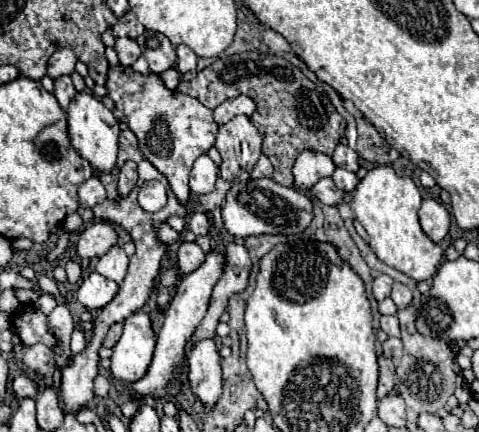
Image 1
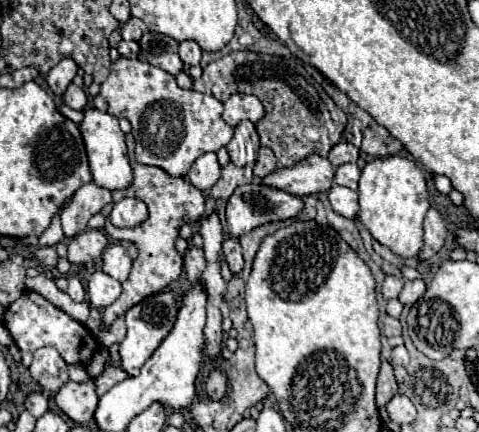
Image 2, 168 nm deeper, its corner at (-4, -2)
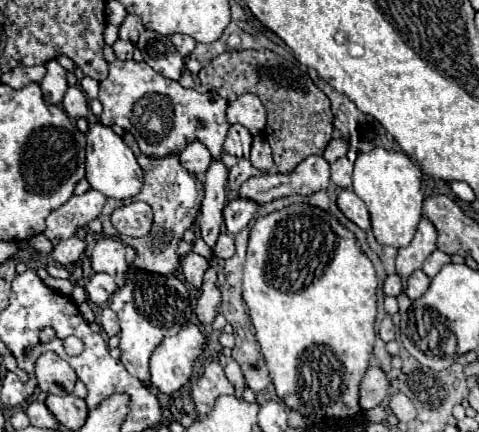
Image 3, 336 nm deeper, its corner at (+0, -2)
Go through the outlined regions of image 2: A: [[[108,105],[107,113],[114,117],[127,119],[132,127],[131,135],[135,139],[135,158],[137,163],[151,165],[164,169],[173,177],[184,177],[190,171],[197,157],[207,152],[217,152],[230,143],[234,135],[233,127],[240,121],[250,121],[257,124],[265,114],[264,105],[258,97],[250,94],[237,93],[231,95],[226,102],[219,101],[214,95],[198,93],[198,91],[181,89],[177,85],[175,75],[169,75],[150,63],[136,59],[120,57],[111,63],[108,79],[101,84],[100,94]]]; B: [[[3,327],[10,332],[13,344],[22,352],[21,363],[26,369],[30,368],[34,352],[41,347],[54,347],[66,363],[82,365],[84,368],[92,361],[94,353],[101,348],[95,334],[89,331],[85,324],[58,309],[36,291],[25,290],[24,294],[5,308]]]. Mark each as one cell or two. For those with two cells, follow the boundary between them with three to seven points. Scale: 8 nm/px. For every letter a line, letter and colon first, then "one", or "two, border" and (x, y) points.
A: two, border (223, 102), (221, 117), (232, 128)
B: one

